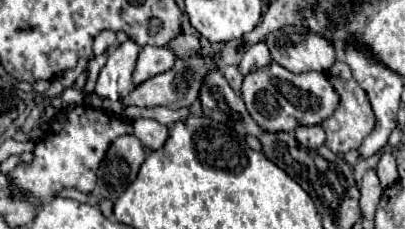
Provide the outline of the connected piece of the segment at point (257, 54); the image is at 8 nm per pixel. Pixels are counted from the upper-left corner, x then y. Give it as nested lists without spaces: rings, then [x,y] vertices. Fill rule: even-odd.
[[[259,41],[255,45],[251,45],[243,57],[243,61],[239,63],[239,69],[243,75],[251,73],[251,71],[257,71],[259,67],[265,67],[271,63],[271,53],[269,53],[269,47],[265,41]]]

